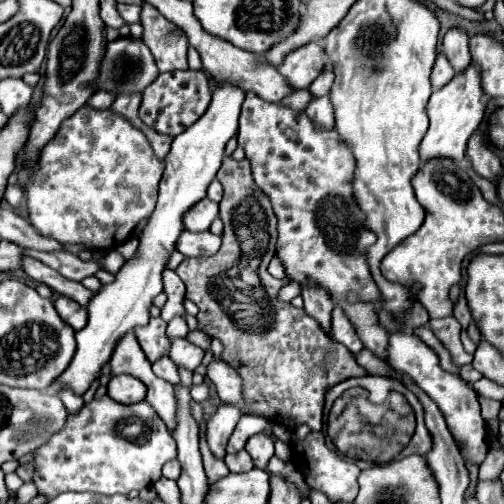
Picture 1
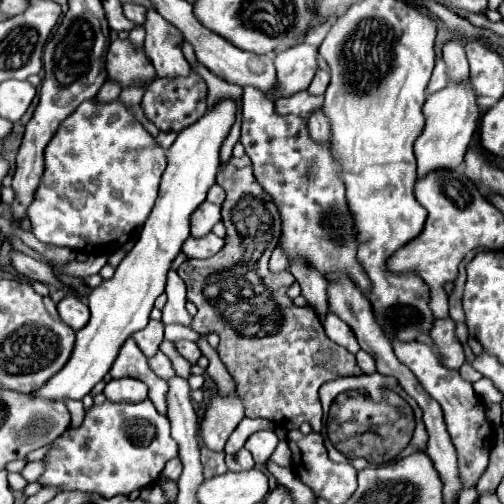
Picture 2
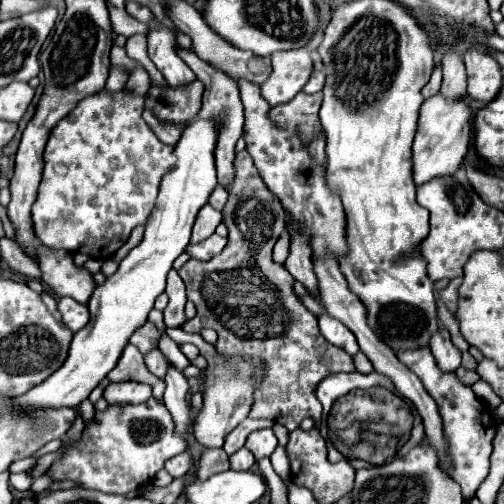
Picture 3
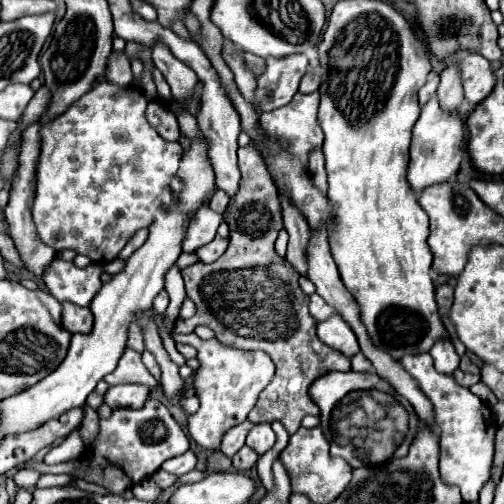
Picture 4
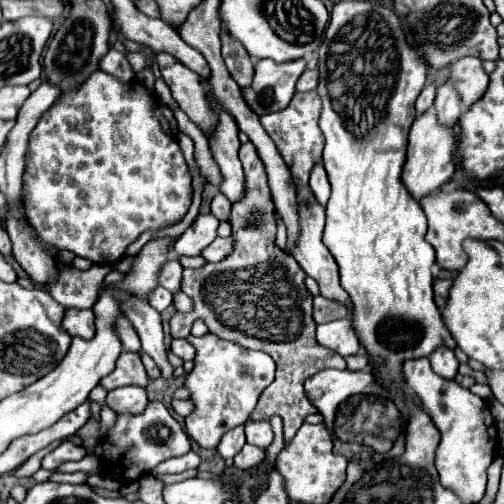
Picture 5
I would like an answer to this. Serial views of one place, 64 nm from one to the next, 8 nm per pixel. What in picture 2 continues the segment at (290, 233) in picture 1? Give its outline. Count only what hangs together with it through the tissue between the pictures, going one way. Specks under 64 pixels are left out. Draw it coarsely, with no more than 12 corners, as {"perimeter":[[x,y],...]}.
{"perimeter":[[242,94],[240,142],[282,216],[282,248],[370,280],[330,144]]}

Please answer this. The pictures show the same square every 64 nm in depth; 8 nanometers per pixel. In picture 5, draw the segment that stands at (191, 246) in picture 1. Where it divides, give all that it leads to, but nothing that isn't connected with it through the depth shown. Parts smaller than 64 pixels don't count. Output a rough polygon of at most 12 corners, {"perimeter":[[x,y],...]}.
{"perimeter":[[216,238],[202,256],[220,262],[234,250],[234,238]]}

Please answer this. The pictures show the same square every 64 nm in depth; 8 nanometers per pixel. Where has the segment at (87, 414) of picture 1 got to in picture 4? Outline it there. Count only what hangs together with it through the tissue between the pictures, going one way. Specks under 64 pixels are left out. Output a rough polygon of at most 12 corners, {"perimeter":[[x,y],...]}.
{"perimeter":[[160,400],[100,420],[74,476],[114,494],[184,454],[188,436]]}

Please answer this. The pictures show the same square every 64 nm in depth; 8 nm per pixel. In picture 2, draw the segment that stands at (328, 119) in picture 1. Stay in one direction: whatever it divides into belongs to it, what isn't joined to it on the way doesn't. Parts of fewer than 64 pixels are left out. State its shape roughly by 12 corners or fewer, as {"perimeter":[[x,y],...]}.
{"perimeter":[[322,110],[310,116],[308,130],[314,142],[328,144],[328,120]]}

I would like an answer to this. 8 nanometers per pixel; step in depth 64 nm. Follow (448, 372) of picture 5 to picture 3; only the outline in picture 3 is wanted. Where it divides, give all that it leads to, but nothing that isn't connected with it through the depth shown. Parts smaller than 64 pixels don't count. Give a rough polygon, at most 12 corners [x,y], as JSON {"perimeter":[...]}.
{"perimeter":[[446,328],[430,340],[430,350],[442,372],[460,366],[460,350]]}

